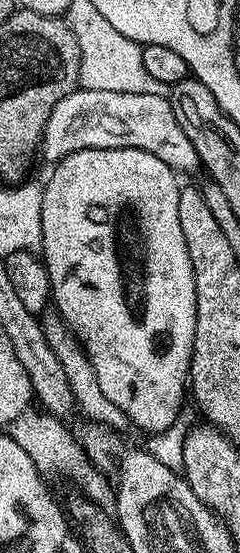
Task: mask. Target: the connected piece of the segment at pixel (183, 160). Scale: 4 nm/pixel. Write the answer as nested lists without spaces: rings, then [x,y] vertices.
[[[78,89],[73,91],[59,105],[51,109],[51,117],[47,117],[45,132],[39,144],[40,154],[46,155],[52,161],[66,159],[71,153],[83,149],[119,149],[120,147],[134,147],[143,149],[159,161],[163,161],[178,173],[198,170],[201,159],[195,153],[195,145],[187,139],[187,133],[179,125],[173,112],[173,104],[165,95],[148,95],[147,93],[111,93],[110,91],[87,91]]]

